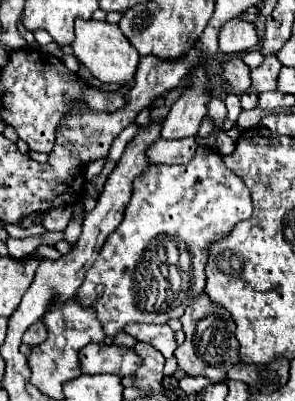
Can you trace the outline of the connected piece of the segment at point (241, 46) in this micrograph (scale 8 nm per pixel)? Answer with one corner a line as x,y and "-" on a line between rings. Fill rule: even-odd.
234,17
220,31
220,51
222,53
246,53
258,45
258,39
260,37
254,23

